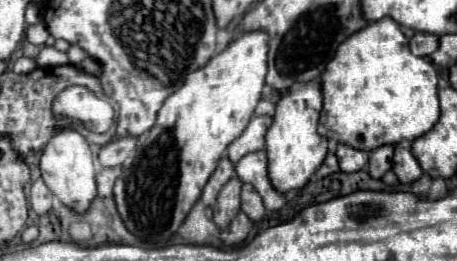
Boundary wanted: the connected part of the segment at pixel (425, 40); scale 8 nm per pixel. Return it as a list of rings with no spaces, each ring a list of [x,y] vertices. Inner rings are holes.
[[[415,33],[415,37],[409,41],[409,45],[411,45],[413,55],[425,57],[425,55],[431,55],[437,49],[439,37],[431,35],[431,33]]]

